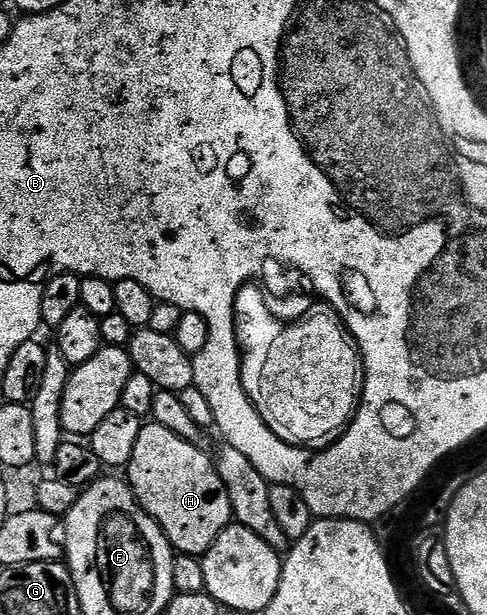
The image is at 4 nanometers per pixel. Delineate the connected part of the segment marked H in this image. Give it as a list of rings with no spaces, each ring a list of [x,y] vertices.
[[[144,423],[140,427],[138,443],[134,443],[134,455],[130,455],[130,463],[126,467],[126,480],[132,487],[132,493],[140,506],[159,523],[173,550],[180,555],[203,555],[233,520],[230,495],[226,495],[226,487],[213,458],[208,458],[198,446],[157,423]]]

